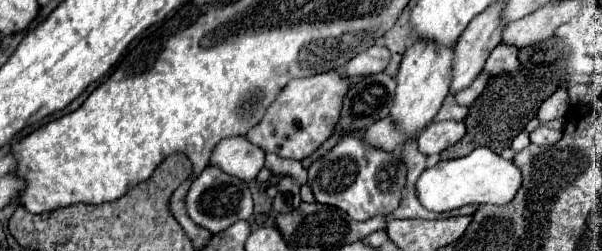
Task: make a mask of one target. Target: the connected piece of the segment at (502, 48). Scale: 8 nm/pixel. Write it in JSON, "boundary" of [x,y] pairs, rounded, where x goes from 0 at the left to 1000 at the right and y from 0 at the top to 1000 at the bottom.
{"boundary":[[[841,175],[824,183],[814,215],[814,231],[807,239],[804,287],[811,303],[821,303],[821,295],[850,295],[850,279],[864,279],[864,247],[860,247],[857,215],[860,215],[860,199],[854,183],[841,183]]]}

